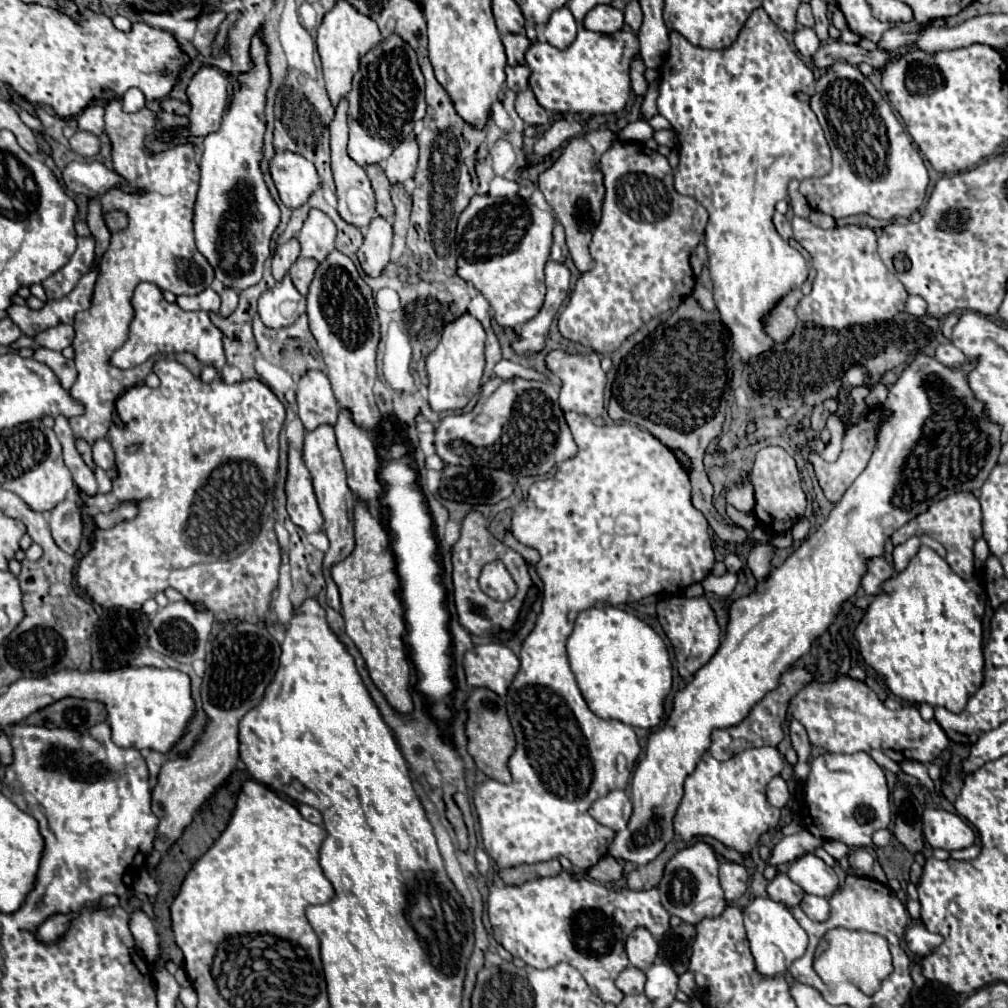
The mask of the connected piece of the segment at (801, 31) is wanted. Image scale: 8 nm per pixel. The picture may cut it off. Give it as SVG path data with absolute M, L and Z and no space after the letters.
M799 26L797 32L795 32L795 46L797 46L797 52L805 58L811 58L817 48L821 46L821 40L817 38L815 30L813 28L805 28L805 26Z

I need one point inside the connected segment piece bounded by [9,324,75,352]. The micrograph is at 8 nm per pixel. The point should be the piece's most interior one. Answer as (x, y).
(59, 337)

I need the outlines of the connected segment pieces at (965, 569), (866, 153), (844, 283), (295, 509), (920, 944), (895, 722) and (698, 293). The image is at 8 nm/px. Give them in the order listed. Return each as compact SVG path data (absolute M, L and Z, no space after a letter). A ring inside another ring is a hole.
M953 494L951 498L945 498L943 502L935 502L935 506L929 506L927 512L919 514L919 518L913 518L905 526L901 526L893 536L891 542L897 546L899 542L905 542L911 536L927 534L941 542L947 550L947 562L953 568L953 572L965 580L973 578L973 544L977 538L983 536L983 518L981 518L981 506L979 500L973 494Z
M845 62L829 66L827 74L815 82L815 94L809 98L809 106L833 154L833 168L827 176L801 182L799 192L813 210L831 214L833 218L871 214L873 218L893 220L909 218L923 204L929 184L923 158L893 114L889 100L879 94L857 66Z
M793 218L793 238L811 254L811 264L817 270L811 294L803 296L795 308L801 322L813 322L823 328L851 328L885 322L905 312L909 298L905 286L887 270L877 254L877 238L871 228L843 226L821 230L807 218Z
M289 444L289 468L287 468L287 512L291 520L305 532L323 530L323 516L317 506L317 498L311 484L311 474L305 466L303 452Z
M917 924L917 926L909 926L909 928L907 928L907 932L905 932L905 942L907 942L907 948L909 948L913 954L917 954L917 956L927 956L929 952L933 952L933 950L943 942L943 936L929 932L923 924Z
M841 676L831 684L815 682L807 686L807 690L801 690L791 700L789 712L805 726L811 744L825 748L827 752L853 754L875 748L883 750L883 754L895 762L917 760L921 764L931 764L949 746L943 728L935 720L925 722L917 706L889 710L865 682L849 676Z
M699 280L695 284L695 290L693 290L693 298L705 308L705 310L715 310L715 300L713 300L713 292L707 290Z

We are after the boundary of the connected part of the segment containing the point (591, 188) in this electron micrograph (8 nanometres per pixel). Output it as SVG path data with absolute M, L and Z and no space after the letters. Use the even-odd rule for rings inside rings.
M597 130L585 136L571 138L563 148L561 156L557 158L557 162L551 168L547 168L543 174L539 174L539 190L543 192L545 200L551 204L555 218L559 218L559 222L565 226L569 252L575 260L575 266L581 272L587 272L593 266L589 256L589 244L593 230L601 220L603 198L605 198L605 184L599 160L617 142L617 138L619 138L617 132L613 130Z

